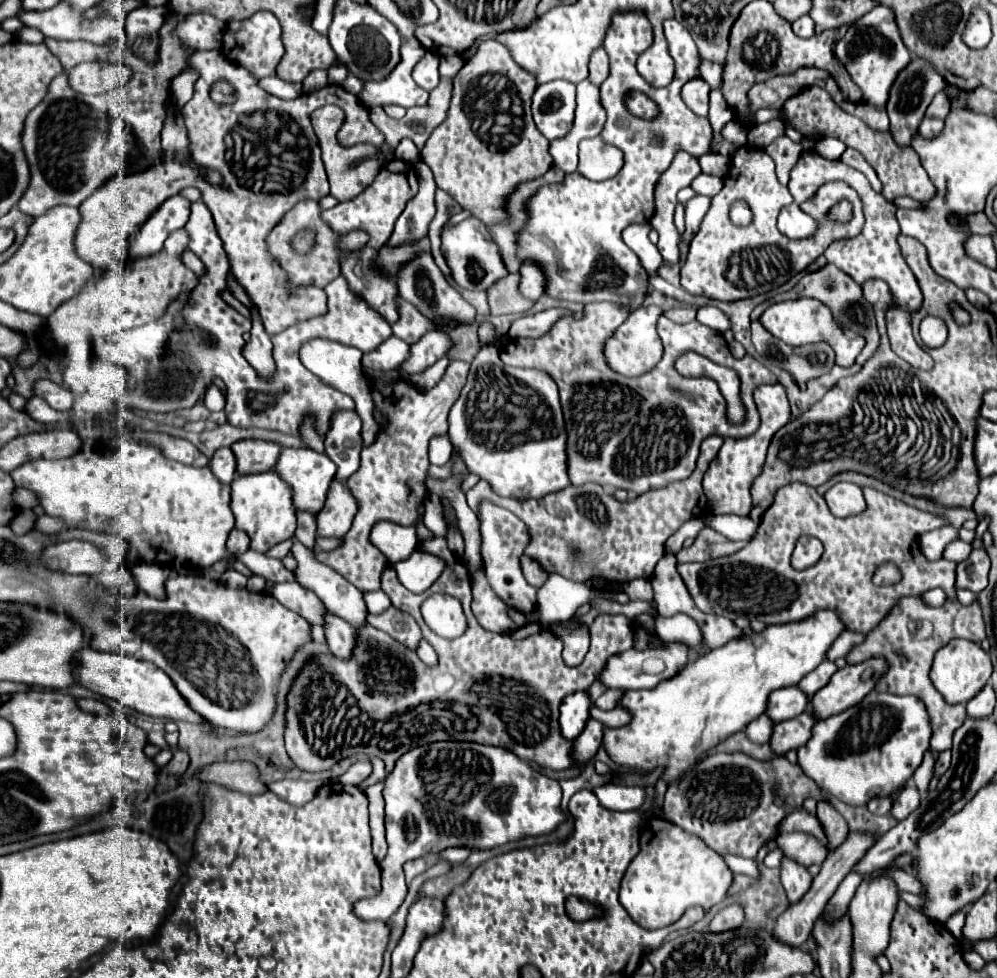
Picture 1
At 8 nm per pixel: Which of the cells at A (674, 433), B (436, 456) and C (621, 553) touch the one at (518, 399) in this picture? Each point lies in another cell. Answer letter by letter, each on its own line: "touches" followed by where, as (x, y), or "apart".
A: touches (559, 404)
B: touches (450, 441)
C: touches (520, 499)

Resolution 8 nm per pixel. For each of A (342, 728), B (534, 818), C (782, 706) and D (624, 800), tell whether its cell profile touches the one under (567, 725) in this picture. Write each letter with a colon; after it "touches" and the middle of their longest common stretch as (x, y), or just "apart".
A: touches (559, 715)
B: apart
C: apart
D: apart

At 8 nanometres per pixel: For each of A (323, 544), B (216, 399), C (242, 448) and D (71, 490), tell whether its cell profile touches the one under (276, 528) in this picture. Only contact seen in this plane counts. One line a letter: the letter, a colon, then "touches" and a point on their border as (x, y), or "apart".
A: apart
B: apart
C: touches (253, 473)
D: touches (230, 506)

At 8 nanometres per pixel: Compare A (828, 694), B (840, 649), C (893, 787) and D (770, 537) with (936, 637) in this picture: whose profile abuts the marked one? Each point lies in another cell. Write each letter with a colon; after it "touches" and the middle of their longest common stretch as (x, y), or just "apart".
A: touches (869, 659)
B: touches (856, 644)
C: touches (921, 700)
D: touches (890, 608)

